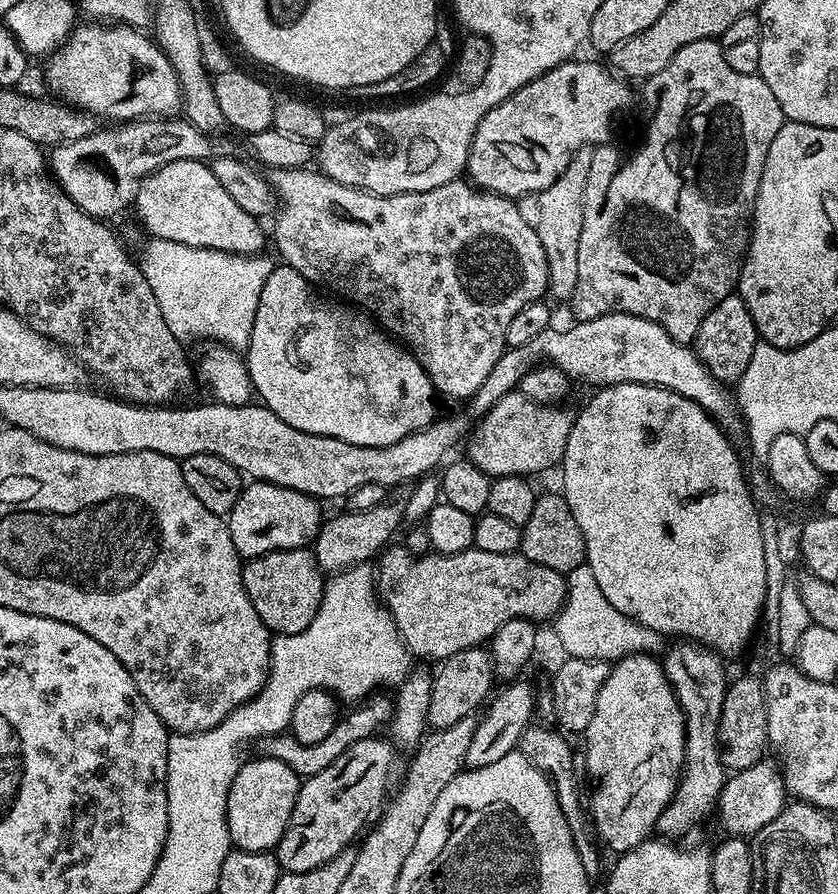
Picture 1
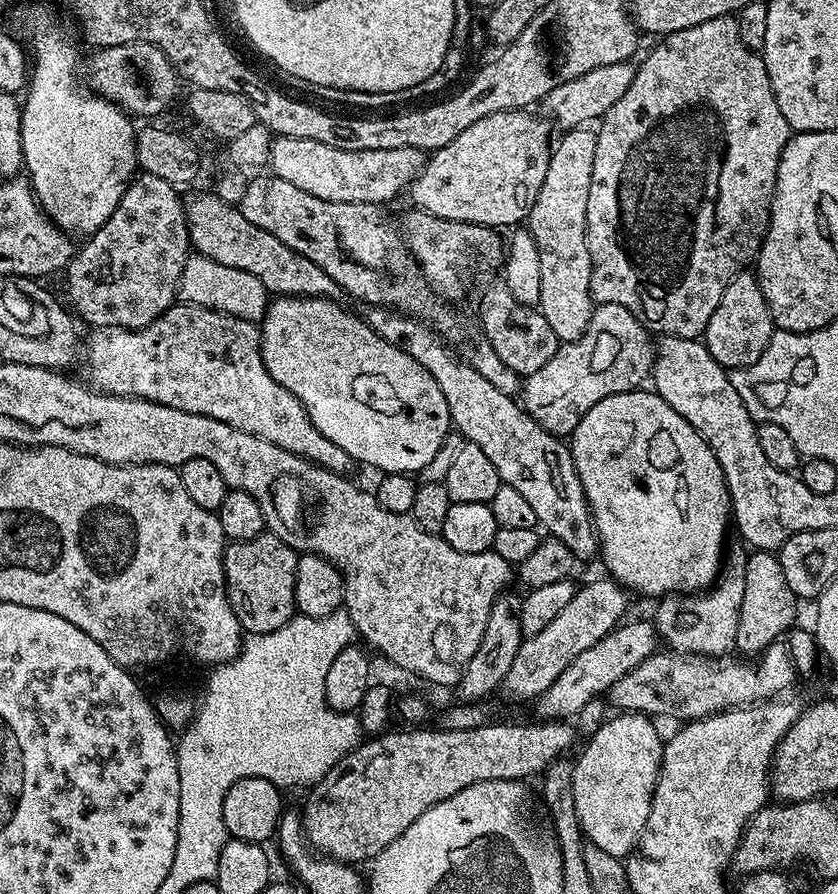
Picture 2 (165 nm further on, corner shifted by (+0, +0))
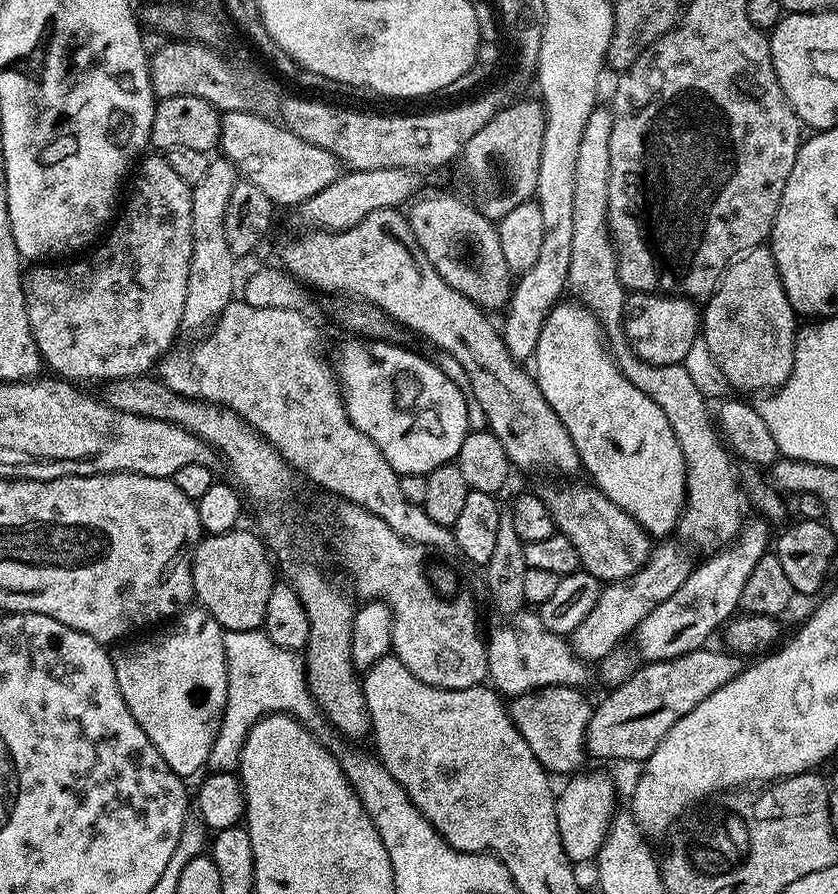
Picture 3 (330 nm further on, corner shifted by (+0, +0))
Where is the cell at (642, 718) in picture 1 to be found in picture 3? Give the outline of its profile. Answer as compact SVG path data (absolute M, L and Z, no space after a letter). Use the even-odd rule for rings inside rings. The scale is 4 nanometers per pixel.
M588 772L576 774L564 789L559 789L556 798L556 813L558 814L558 834L562 838L562 850L573 865L581 866L595 861L600 847L612 825L612 818L618 811L616 805L616 788L612 780L604 772Z

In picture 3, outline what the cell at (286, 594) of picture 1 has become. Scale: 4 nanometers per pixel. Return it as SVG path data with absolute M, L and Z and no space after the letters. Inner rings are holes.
M233 530L217 536L205 535L192 549L192 581L194 582L195 599L199 607L209 612L225 632L257 631L266 618L266 606L270 602L272 587L278 582L278 572L274 567L274 560L269 553L268 545L255 531L252 531L253 533L240 531Z

